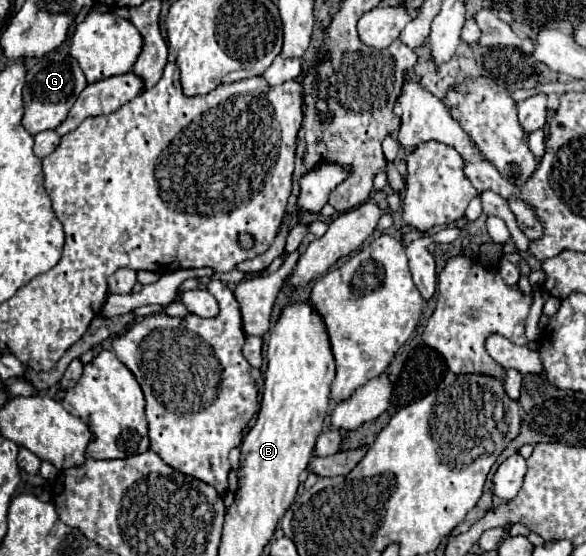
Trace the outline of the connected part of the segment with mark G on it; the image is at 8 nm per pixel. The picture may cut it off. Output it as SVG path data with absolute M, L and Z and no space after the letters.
M53 50L39 58L33 66L27 70L27 84L23 88L23 100L25 100L25 116L23 126L25 130L35 136L45 130L55 130L73 108L73 102L81 94L81 90L87 86L85 74L75 62L71 54L65 54L61 50Z

